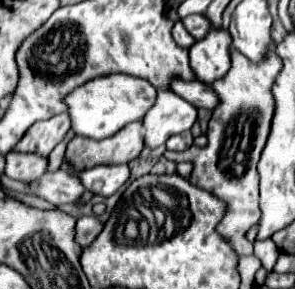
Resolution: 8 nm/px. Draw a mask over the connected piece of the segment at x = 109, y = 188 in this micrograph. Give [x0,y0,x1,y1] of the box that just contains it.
[76,165,130,197]

